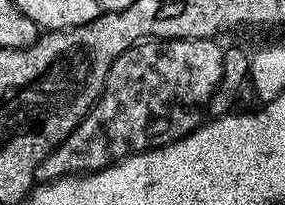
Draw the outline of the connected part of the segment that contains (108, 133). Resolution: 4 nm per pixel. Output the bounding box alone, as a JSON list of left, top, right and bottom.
[34,38,225,184]

